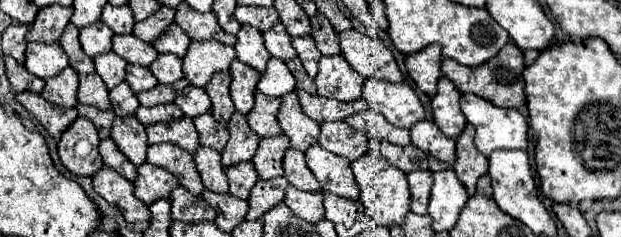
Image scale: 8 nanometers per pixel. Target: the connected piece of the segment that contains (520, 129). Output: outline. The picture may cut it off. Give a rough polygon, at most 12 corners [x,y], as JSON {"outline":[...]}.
{"outline":[[462,94],[474,144],[526,150],[528,122],[518,110],[498,108],[476,94]]}

